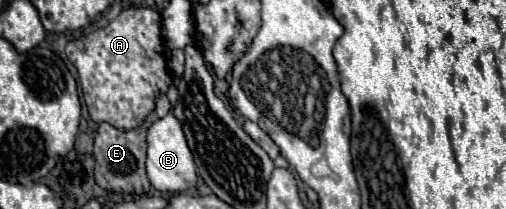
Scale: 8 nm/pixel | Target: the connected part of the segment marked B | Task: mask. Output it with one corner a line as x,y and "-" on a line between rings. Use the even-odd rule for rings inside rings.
171,89
169,99
171,99
171,111
165,117
157,119
147,131
147,163
145,165
147,165
147,177
149,177
151,185
157,191
161,191
161,193
179,193
179,191
185,191
185,189
189,189
197,183
197,173
195,173
193,155
187,147
181,123
173,115
175,99
177,99
175,89

